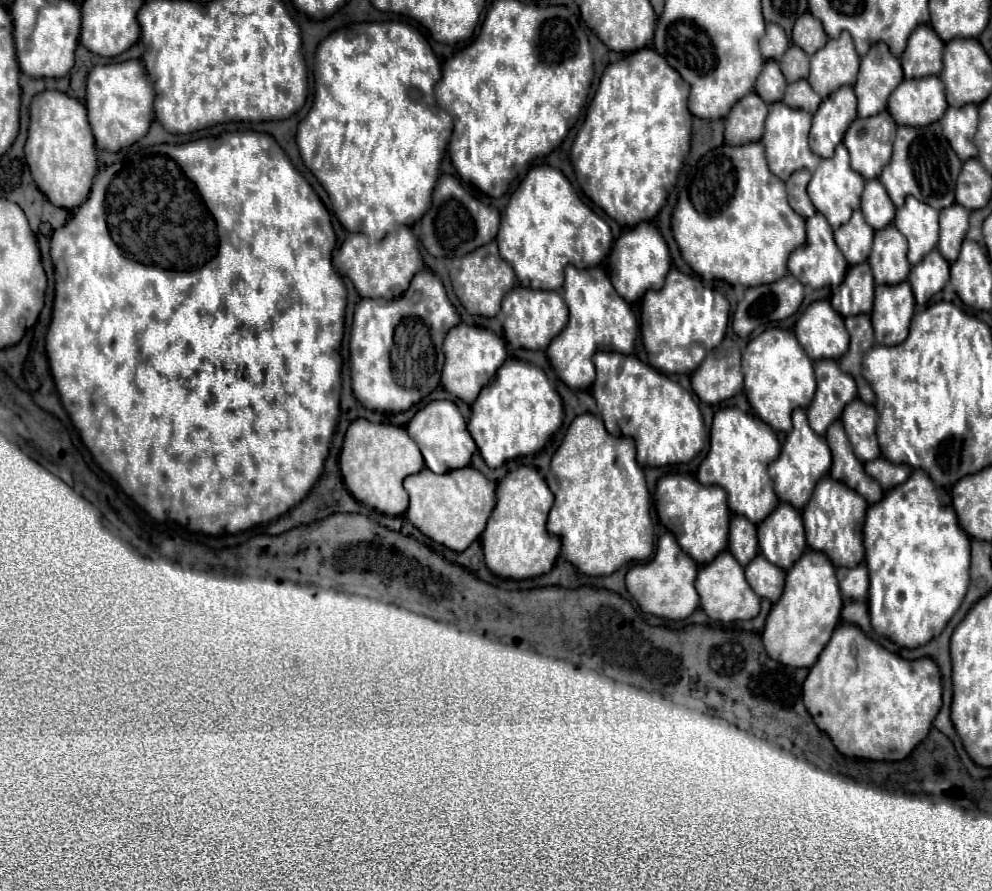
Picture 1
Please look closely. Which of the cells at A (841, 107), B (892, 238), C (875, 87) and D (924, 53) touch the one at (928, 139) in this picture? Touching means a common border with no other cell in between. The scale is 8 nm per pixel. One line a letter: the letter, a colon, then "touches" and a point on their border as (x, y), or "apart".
A: apart
B: apart
C: apart
D: apart

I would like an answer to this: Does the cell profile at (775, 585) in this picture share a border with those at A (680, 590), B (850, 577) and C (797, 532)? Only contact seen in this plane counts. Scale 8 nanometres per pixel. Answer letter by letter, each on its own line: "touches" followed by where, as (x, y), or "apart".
A: apart
B: apart
C: touches (772, 563)

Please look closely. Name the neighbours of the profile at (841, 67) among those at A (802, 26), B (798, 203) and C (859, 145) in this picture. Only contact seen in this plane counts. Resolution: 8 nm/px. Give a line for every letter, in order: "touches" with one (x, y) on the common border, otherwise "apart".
A: touches (820, 48)
B: apart
C: apart

